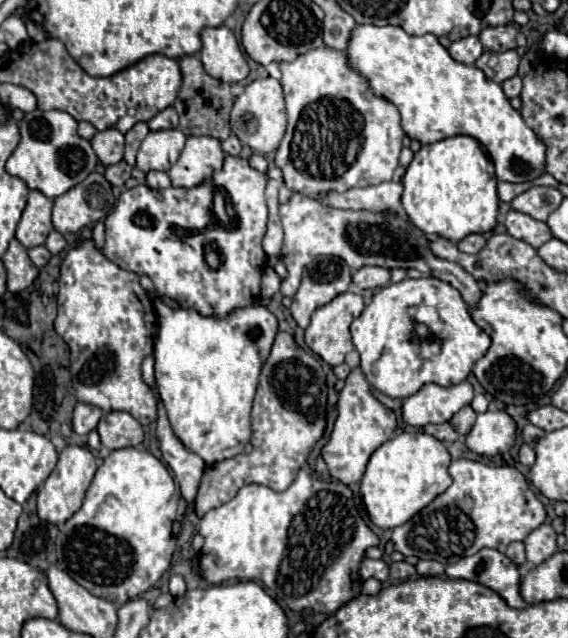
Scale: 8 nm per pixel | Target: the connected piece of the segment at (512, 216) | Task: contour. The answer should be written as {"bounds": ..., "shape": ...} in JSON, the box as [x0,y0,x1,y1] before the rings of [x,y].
{"bounds":[504,211,552,249],"shape":[[[510,211],[506,215],[504,225],[506,225],[506,229],[512,237],[522,239],[536,249],[552,239],[552,233],[550,233],[550,229],[544,221],[536,221],[530,215],[524,215],[524,213],[518,213],[518,211]]]}

